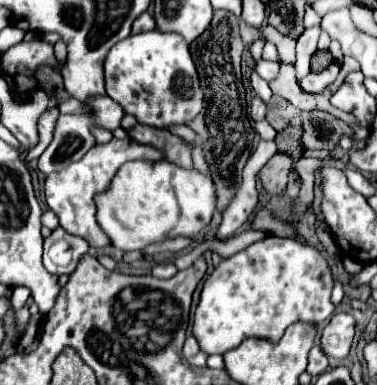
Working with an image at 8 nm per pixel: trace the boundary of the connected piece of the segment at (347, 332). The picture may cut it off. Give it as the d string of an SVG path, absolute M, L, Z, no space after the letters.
M333 316L325 326L321 336L321 346L325 354L341 360L349 354L351 342L355 334L355 318L353 316Z

